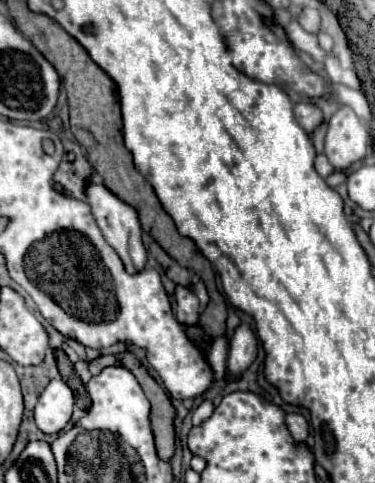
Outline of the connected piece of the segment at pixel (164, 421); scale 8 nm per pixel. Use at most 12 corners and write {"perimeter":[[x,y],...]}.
{"perimeter":[[129,350],[97,356],[89,372],[117,362],[135,374],[151,402],[151,424],[161,460],[175,456],[171,398]]}

